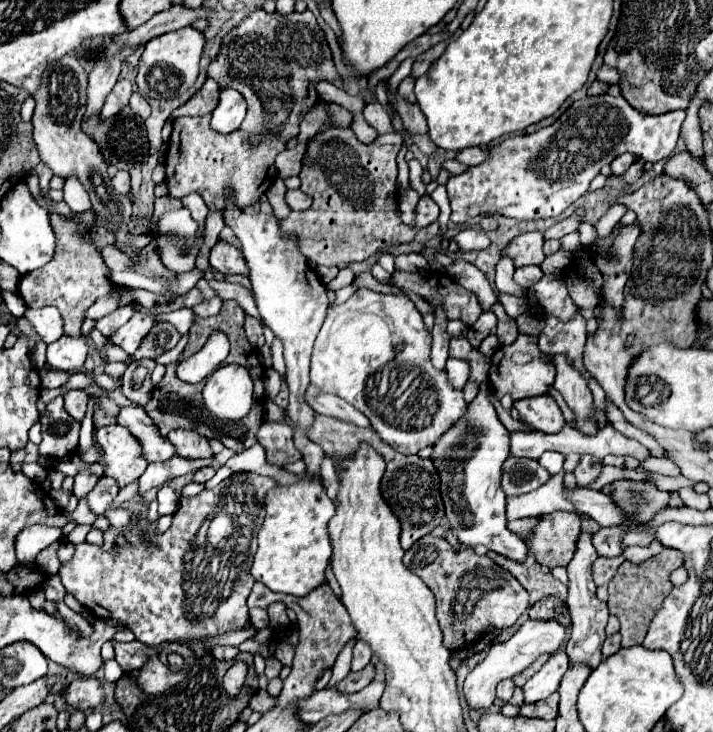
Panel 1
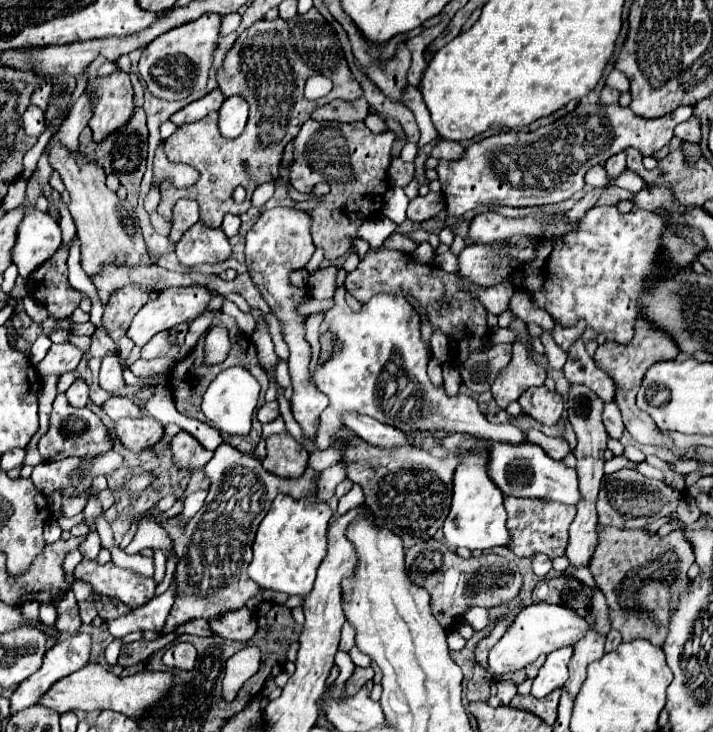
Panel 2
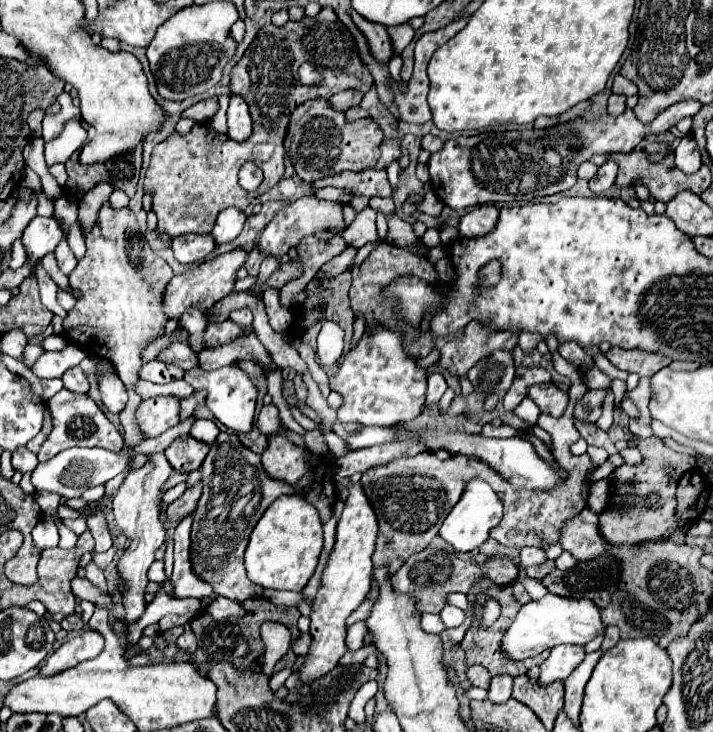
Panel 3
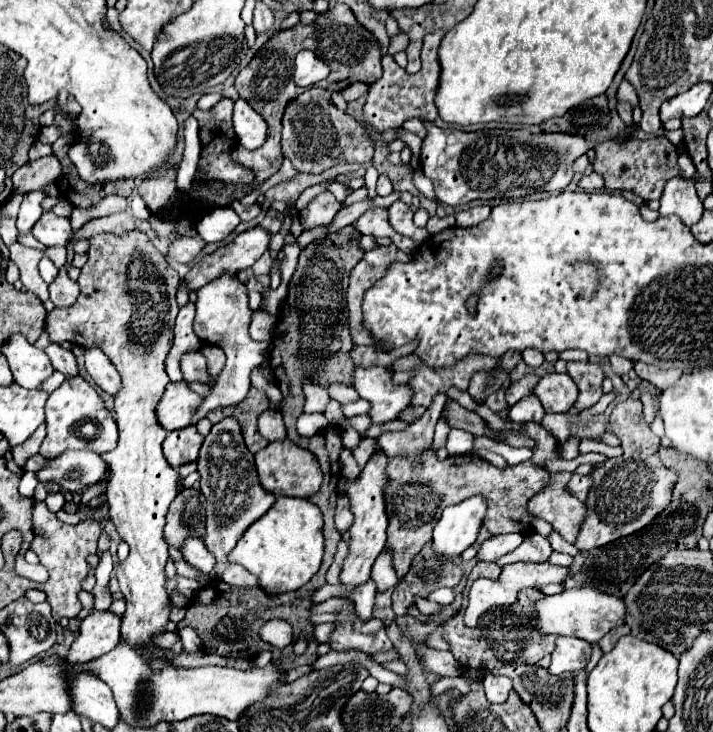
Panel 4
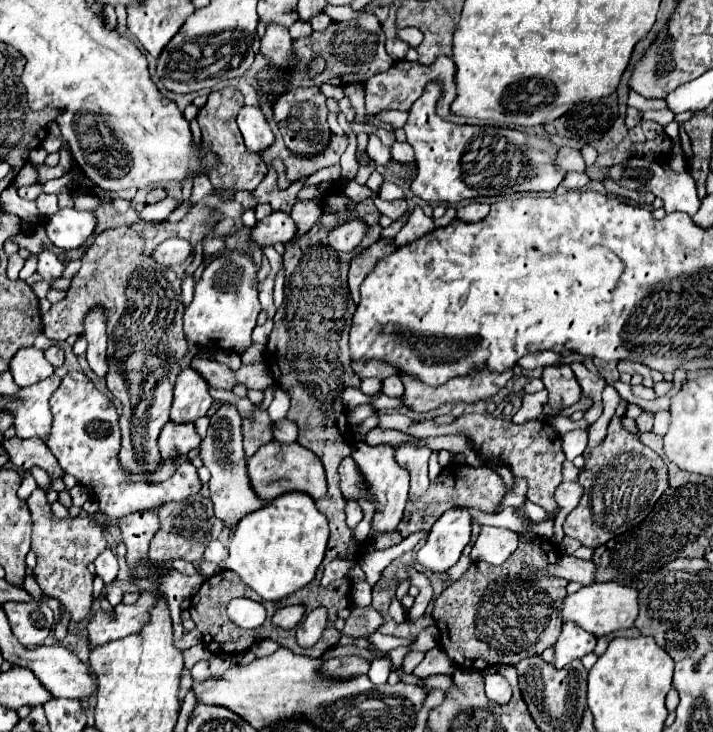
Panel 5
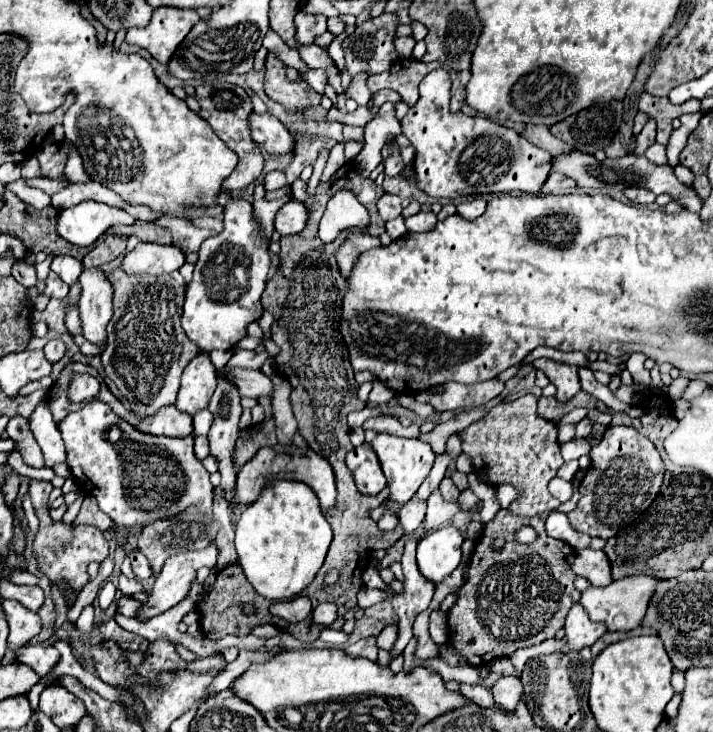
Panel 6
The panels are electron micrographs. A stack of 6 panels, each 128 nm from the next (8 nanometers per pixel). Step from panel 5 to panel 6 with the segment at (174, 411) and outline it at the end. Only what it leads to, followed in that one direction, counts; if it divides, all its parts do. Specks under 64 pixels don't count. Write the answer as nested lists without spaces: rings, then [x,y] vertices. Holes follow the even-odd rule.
[[[198,354],[184,368],[176,408],[180,412],[188,412],[190,416],[194,416],[198,410],[208,406],[212,392],[216,390],[216,382],[218,376],[210,358],[206,354]]]

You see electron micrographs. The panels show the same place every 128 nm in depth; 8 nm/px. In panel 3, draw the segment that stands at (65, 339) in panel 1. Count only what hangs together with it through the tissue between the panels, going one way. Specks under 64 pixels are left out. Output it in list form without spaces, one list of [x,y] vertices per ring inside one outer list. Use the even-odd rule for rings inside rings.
[[[68,344],[60,352],[44,352],[38,362],[32,366],[32,372],[38,378],[62,378],[62,374],[74,366],[78,366],[86,358],[86,352],[76,346]]]

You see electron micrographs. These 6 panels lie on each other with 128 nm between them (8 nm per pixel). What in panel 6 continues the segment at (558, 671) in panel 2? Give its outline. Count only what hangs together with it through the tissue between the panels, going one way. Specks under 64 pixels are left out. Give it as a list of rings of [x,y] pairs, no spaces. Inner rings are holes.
[[[574,604],[572,610],[566,616],[566,624],[564,624],[564,632],[566,632],[566,652],[580,652],[586,646],[592,646],[606,630],[604,624],[596,624],[592,620],[588,620],[588,614],[584,612],[584,608],[580,608],[580,604]]]

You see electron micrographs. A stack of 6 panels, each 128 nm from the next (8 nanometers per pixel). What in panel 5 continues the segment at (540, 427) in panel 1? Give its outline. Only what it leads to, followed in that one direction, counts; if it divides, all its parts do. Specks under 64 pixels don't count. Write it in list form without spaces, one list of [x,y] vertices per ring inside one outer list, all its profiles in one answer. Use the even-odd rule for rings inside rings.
[[[546,366],[542,382],[548,390],[548,406],[556,412],[576,404],[582,396],[580,384],[570,366]]]

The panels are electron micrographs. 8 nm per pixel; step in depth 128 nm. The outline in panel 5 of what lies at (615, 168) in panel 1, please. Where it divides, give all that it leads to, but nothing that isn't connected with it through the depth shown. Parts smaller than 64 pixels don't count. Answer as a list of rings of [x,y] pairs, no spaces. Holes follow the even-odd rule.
[[[570,172],[570,174],[564,178],[562,186],[570,188],[570,190],[578,190],[578,188],[584,188],[588,182],[590,182],[590,178],[588,178],[586,174],[576,174],[576,172]]]

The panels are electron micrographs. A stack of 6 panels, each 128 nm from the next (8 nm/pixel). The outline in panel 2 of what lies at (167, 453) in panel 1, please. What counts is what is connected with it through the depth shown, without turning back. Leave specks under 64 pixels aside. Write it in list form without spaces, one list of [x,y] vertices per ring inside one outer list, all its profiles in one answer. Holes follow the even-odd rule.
[[[112,396],[102,410],[116,422],[120,418],[140,418],[142,410],[138,408],[138,404],[134,404],[130,398],[122,398],[122,396]]]

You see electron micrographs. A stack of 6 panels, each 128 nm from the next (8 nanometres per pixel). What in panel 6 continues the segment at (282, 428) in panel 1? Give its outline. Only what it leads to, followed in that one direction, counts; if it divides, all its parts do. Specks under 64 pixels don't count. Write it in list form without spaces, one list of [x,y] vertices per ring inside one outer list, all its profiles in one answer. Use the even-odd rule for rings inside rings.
[[[276,444],[276,446],[260,448],[256,452],[256,456],[240,468],[238,480],[236,480],[236,492],[234,492],[234,498],[232,498],[232,506],[248,506],[252,502],[256,502],[260,492],[276,480],[296,480],[296,482],[308,484],[316,492],[322,510],[332,508],[332,504],[336,502],[336,484],[334,484],[334,476],[332,476],[332,468],[330,468],[328,460],[324,460],[320,454],[312,452],[310,448]]]

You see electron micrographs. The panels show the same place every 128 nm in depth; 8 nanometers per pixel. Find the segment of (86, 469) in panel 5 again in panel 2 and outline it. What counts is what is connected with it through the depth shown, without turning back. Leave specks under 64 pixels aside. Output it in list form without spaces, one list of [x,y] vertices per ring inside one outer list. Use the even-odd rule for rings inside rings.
[[[58,394],[54,404],[52,404],[52,414],[50,414],[50,426],[48,432],[40,438],[38,450],[42,458],[48,460],[64,460],[68,456],[84,456],[88,452],[92,454],[102,454],[112,448],[112,442],[108,438],[108,432],[100,418],[90,412],[90,408],[72,408],[66,400],[64,394]]]

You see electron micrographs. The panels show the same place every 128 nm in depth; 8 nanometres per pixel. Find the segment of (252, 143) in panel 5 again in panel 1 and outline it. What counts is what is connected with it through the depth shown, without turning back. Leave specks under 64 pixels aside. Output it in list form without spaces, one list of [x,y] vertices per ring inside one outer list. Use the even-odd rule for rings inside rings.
[[[222,88],[220,102],[212,112],[210,128],[220,134],[234,132],[236,128],[240,128],[244,116],[246,116],[246,100],[240,96],[240,92],[232,88]]]

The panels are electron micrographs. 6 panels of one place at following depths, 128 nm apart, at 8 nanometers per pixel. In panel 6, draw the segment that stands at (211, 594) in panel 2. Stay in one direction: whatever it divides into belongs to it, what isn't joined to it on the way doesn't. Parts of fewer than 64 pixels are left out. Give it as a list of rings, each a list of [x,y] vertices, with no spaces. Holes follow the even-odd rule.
[[[218,380],[218,388],[210,400],[208,410],[214,414],[212,428],[208,432],[210,442],[210,456],[218,460],[218,472],[222,476],[220,488],[224,492],[224,498],[230,500],[236,488],[236,474],[234,468],[234,448],[238,438],[238,420],[242,414],[240,406],[240,394],[236,388],[228,384],[228,380]]]

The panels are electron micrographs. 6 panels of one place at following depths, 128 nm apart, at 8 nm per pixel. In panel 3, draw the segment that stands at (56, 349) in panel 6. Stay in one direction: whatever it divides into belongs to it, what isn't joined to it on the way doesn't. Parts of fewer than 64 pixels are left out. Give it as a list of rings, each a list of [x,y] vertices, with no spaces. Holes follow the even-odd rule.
[[[29,343],[24,351],[24,364],[26,367],[31,368],[33,363],[44,352],[44,349],[40,345]],[[80,366],[68,370],[68,372],[62,376],[62,380],[64,380],[64,388],[70,390],[70,392],[76,392],[76,394],[86,394],[88,388],[90,388],[88,378],[86,378],[84,372],[80,370]]]

